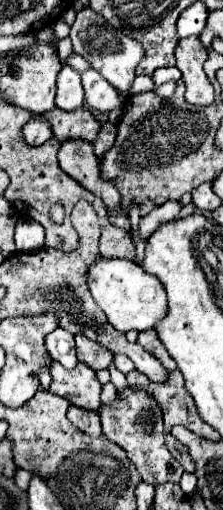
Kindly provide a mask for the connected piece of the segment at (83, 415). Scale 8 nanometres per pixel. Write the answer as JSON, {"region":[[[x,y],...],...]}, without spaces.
{"region":[[[70,406],[68,408],[68,420],[88,436],[102,436],[98,412],[90,412],[90,410],[84,410],[78,406]]]}

